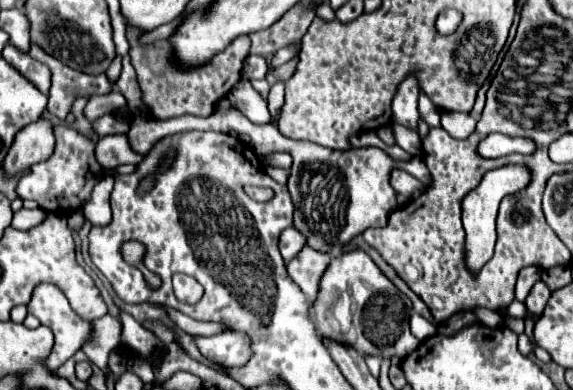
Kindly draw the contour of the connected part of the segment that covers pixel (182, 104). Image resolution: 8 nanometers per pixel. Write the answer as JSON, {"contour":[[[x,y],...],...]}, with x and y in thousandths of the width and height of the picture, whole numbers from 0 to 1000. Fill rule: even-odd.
{"contour":[[[223,67],[223,108],[227,108],[227,149],[230,169],[237,174],[244,226],[251,236],[251,267],[262,277],[262,287],[279,303],[293,308],[304,297],[318,297],[325,287],[342,297],[366,297],[377,277],[377,267],[394,251],[394,241],[405,231],[405,221],[419,205],[426,154],[433,144],[436,97],[419,92],[412,97],[370,164],[360,164],[356,174],[342,174],[342,185],[307,185],[307,174],[293,174],[293,108],[272,108],[265,118],[248,118],[241,108],[244,77]]]}

